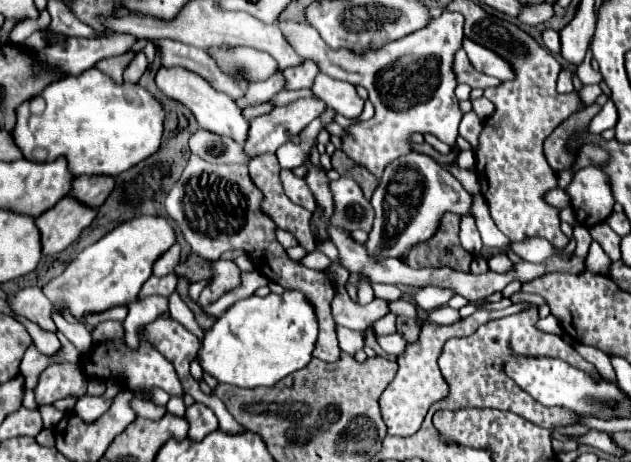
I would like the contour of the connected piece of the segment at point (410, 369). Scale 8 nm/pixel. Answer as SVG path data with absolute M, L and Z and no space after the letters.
M521 302L514 304L514 306L508 306L504 310L494 310L494 312L486 312L486 310L480 310L480 312L474 312L472 316L468 318L460 318L458 322L450 324L450 326L426 326L426 330L422 330L422 338L418 338L418 342L414 344L408 344L406 346L406 354L398 358L398 374L396 378L390 382L390 386L384 390L384 394L380 396L380 410L382 410L382 418L386 422L387 432L392 436L412 436L420 430L422 422L424 422L424 416L428 412L428 408L446 398L450 388L446 384L446 380L442 378L440 374L440 368L438 368L438 358L442 354L442 346L450 340L450 338L464 338L464 336L470 336L474 334L474 330L480 326L480 324L486 324L490 320L496 320L496 318L504 318L504 316L510 316L510 314L516 314L518 310L524 310L528 306L536 306L528 302Z

